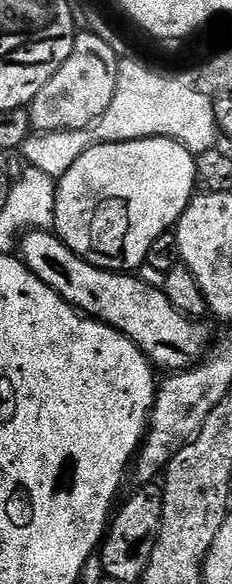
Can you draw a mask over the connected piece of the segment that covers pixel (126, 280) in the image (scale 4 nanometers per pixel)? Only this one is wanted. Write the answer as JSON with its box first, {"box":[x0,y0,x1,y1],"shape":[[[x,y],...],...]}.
{"box":[20,230,211,373],"shape":[[[49,230],[26,232],[20,240],[20,258],[29,271],[36,273],[36,277],[44,281],[44,285],[52,288],[59,297],[83,316],[94,321],[99,319],[102,322],[99,324],[116,329],[121,335],[132,340],[155,368],[167,367],[165,370],[170,373],[185,371],[207,354],[211,339],[206,332],[205,322],[189,319],[187,315],[180,313],[174,308],[172,301],[168,301],[162,289],[146,284],[137,274],[105,271],[103,267],[92,265],[87,259],[81,259],[65,241]]]}

